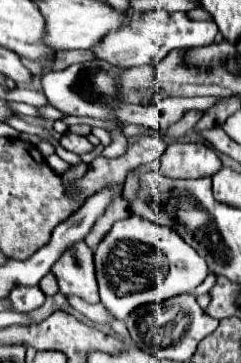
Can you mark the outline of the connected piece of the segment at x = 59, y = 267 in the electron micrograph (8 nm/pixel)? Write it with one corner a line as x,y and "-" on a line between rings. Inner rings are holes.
80,241
72,245
54,265
52,271
56,275
60,293
70,297
76,295
86,303
98,303
98,285
94,277
92,249

